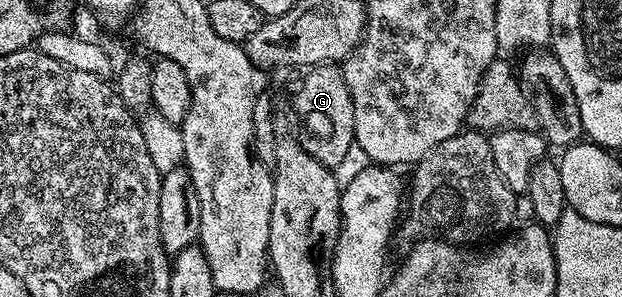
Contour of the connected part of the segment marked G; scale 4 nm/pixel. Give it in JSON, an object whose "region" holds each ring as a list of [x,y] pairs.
{"region":[[[318,65],[299,75],[302,76],[290,87],[290,103],[294,106],[293,114],[300,123],[302,118],[306,126],[302,148],[325,167],[336,169],[349,155],[350,147],[352,151],[355,146],[352,93],[348,93],[348,85],[337,66]]]}

